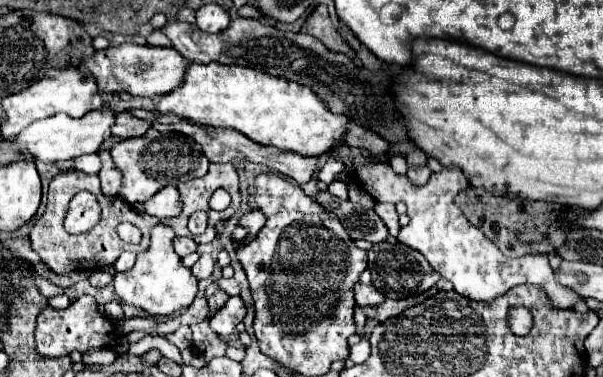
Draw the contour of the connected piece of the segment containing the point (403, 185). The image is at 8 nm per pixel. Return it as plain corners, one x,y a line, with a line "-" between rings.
384,163
358,167
356,177
376,203
396,205
398,201
404,201
408,205
410,223
408,229
400,231
398,241
420,251
434,271
454,283
456,293
474,301
492,301
520,283
532,283
540,285
548,293
550,301
560,309
570,309
580,299
574,291
556,283
554,271
546,255
524,255
518,259
510,259
502,255
500,249
496,249
496,245
488,241
478,227
470,225
470,221
452,201
460,191
468,187
468,181
460,169
444,167
440,173
432,173
430,181
424,187
414,187
408,177
396,175
392,167

